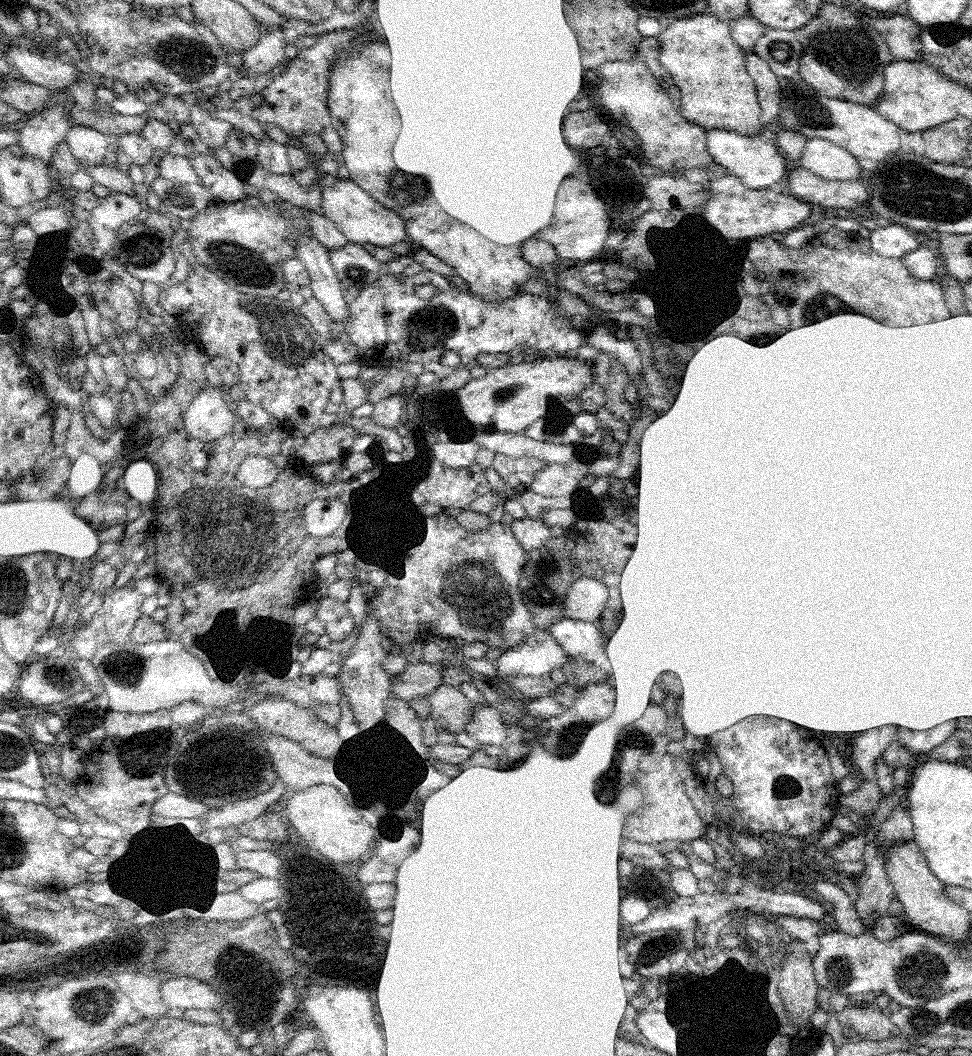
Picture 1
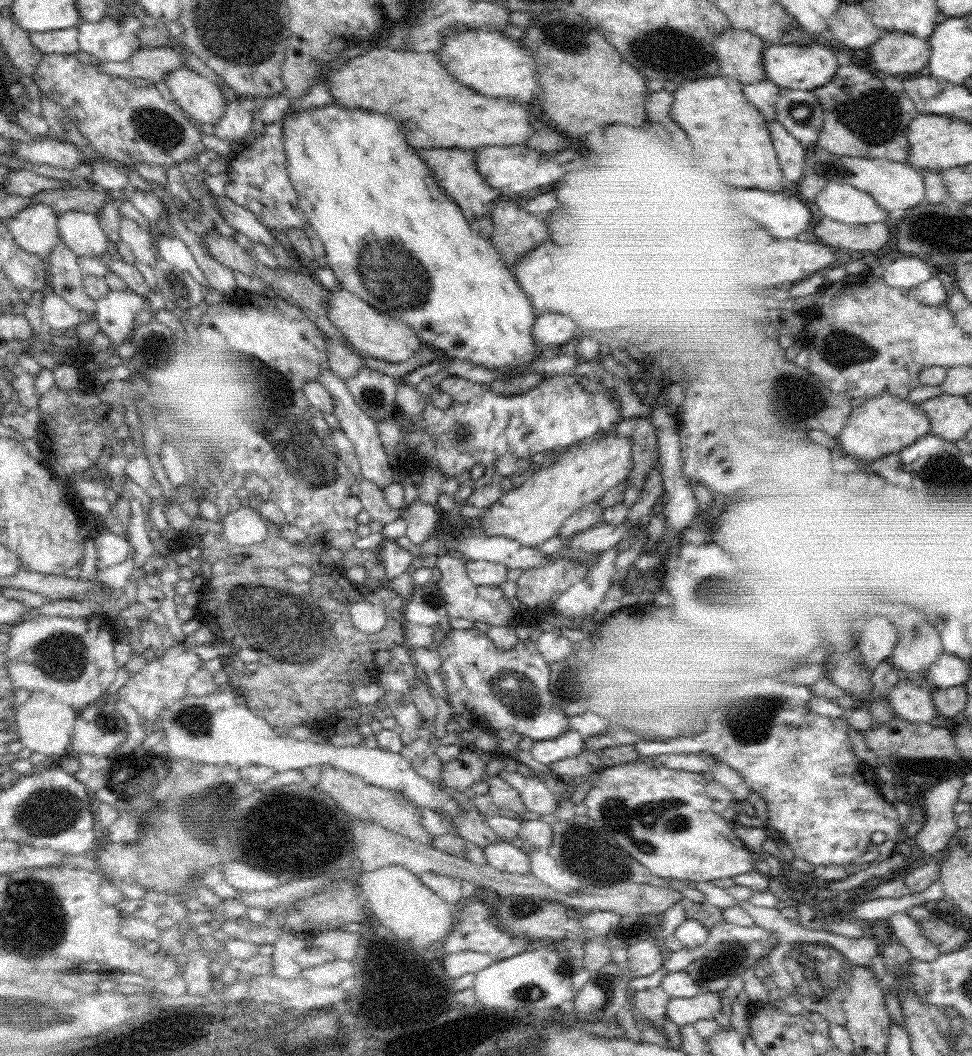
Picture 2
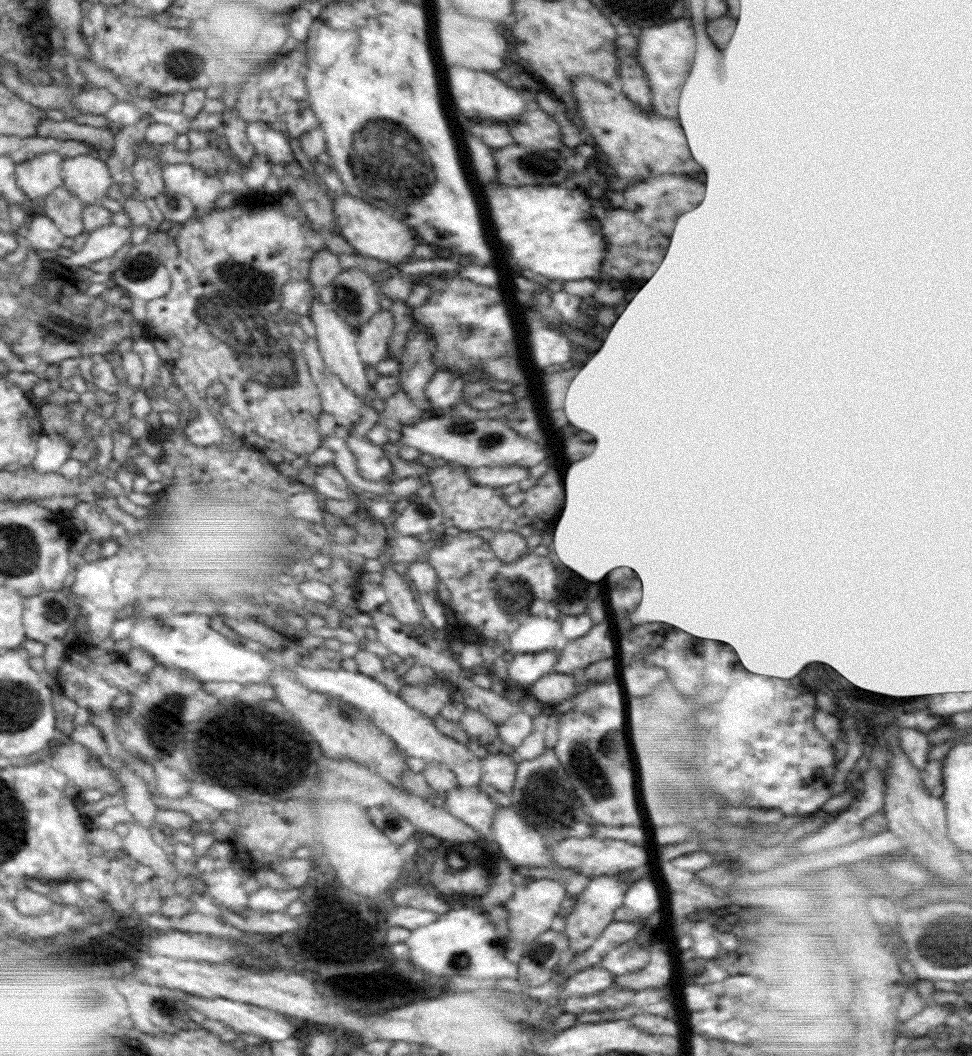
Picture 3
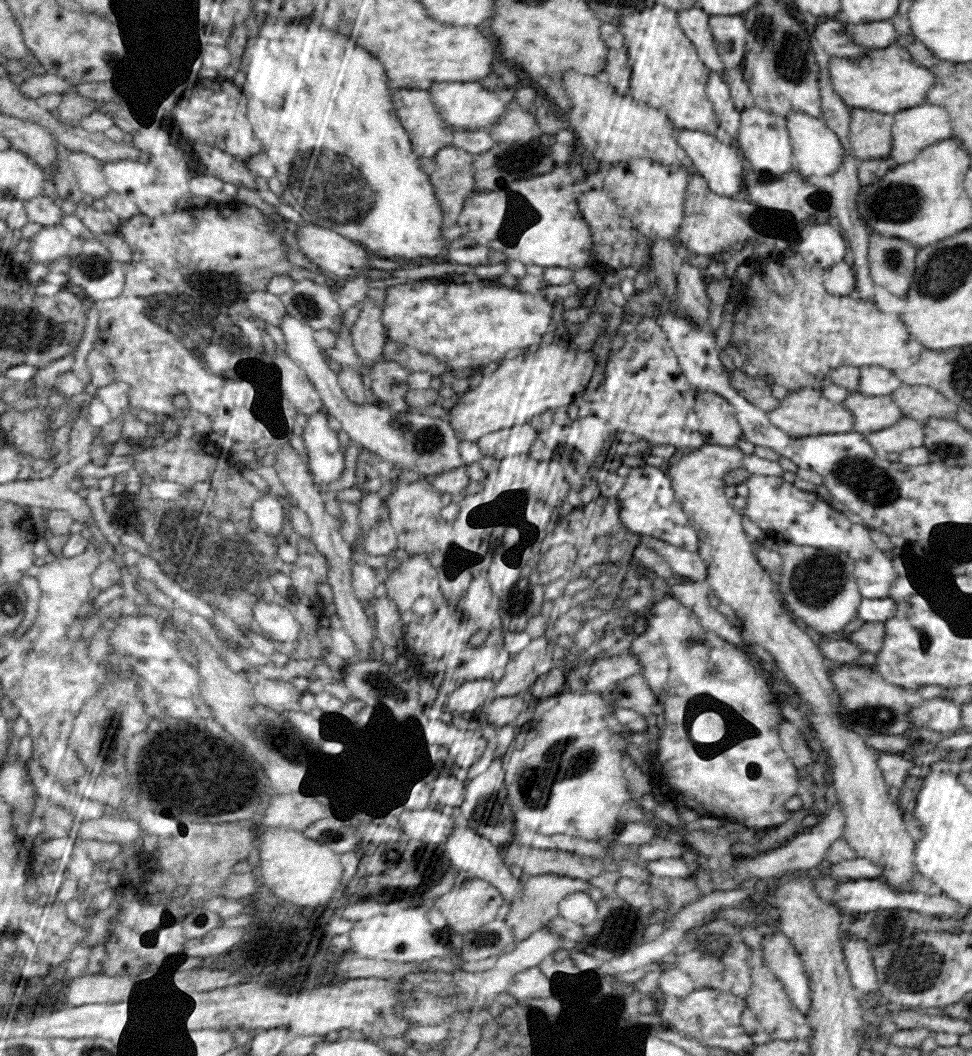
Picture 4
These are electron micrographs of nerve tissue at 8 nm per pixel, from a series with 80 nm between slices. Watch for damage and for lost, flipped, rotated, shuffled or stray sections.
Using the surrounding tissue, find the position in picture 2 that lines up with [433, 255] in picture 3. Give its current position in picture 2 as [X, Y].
[445, 356]

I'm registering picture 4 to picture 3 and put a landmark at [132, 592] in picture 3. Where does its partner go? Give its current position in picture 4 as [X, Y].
[89, 591]

